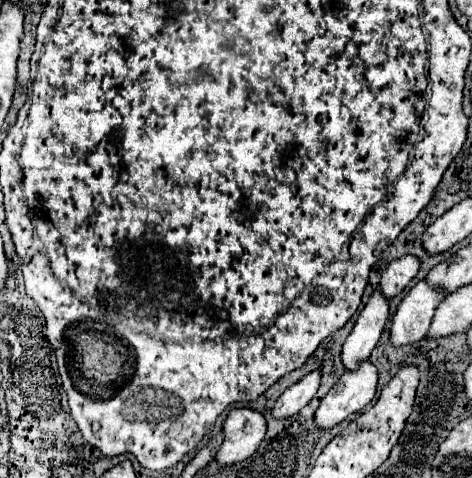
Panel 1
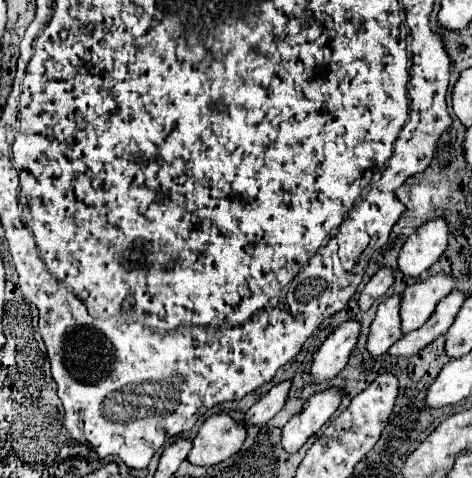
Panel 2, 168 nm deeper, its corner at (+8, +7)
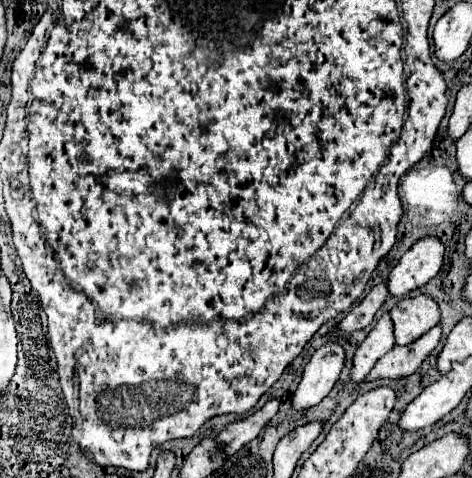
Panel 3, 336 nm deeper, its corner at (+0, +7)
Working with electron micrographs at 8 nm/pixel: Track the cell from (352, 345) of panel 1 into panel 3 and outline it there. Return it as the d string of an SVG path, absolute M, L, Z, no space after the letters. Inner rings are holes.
M340 343L322 345L308 361L302 381L292 397L296 409L308 409L320 403L336 385L346 361L346 351Z

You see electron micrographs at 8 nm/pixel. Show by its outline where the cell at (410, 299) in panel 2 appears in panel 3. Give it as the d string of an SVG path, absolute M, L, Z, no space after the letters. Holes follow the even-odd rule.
M414 295L398 301L390 309L396 345L410 345L440 323L438 303L430 295Z

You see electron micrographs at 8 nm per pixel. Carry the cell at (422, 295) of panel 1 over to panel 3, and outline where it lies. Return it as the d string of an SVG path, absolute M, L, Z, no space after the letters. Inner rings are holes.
M388 311L382 313L370 335L362 341L362 345L356 349L354 355L354 369L352 369L352 381L360 383L366 379L370 369L376 365L380 357L384 357L392 347L396 345L394 337L394 325Z

